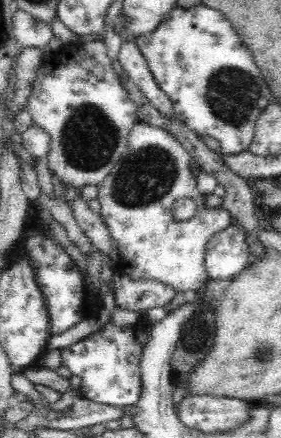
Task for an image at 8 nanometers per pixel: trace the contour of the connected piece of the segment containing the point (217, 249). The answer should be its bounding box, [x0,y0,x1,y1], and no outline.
[203,224,249,280]

